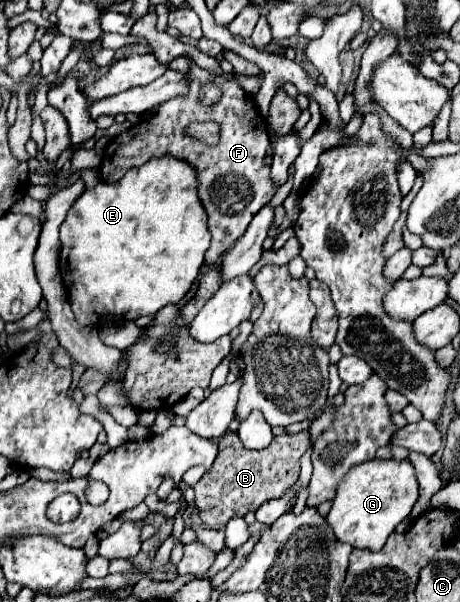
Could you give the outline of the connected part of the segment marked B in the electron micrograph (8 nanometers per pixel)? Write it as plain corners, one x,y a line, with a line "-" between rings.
228,431
218,445
222,447
218,459
214,461
212,469
206,471
204,477
194,485
200,519
210,529
224,529
232,517
244,517
248,511
256,511
260,503
280,497
298,481
300,457
312,443
308,431
302,431
296,435
274,437
270,447
262,451
250,451
240,443
236,433

